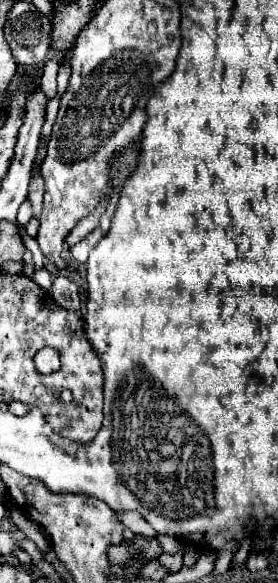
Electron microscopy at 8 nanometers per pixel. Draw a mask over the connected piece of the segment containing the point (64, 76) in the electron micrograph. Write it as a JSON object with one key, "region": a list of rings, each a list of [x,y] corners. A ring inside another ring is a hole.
{"region":[[[69,57],[61,63],[61,67],[59,67],[59,77],[57,77],[57,95],[61,97],[63,95],[63,91],[65,91],[65,87],[67,87],[67,81],[69,81],[69,73],[71,73],[71,69],[69,69]]]}

